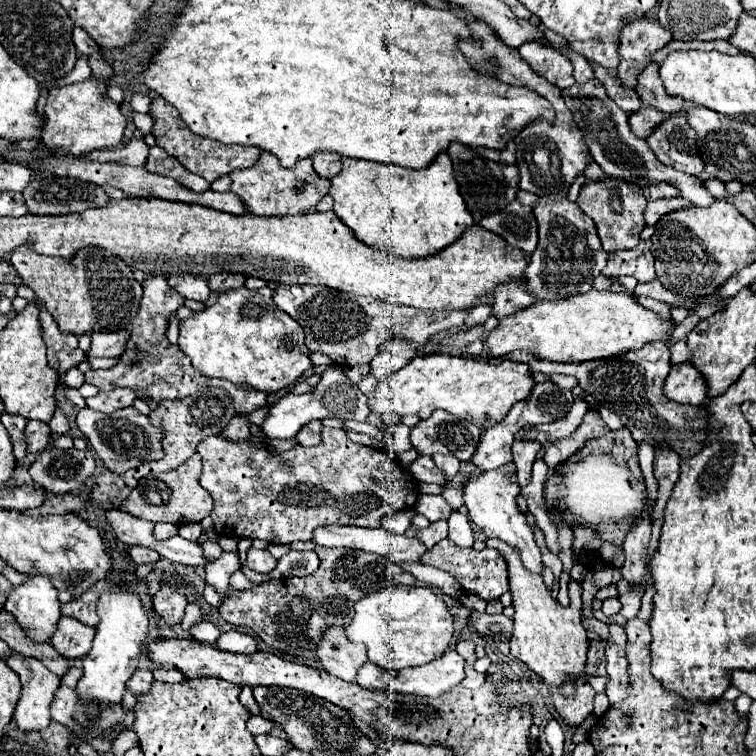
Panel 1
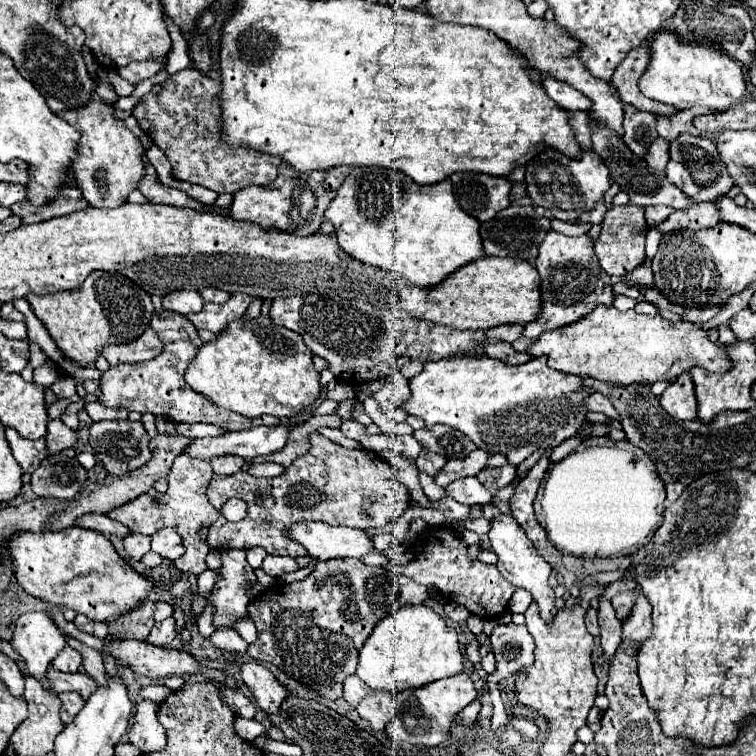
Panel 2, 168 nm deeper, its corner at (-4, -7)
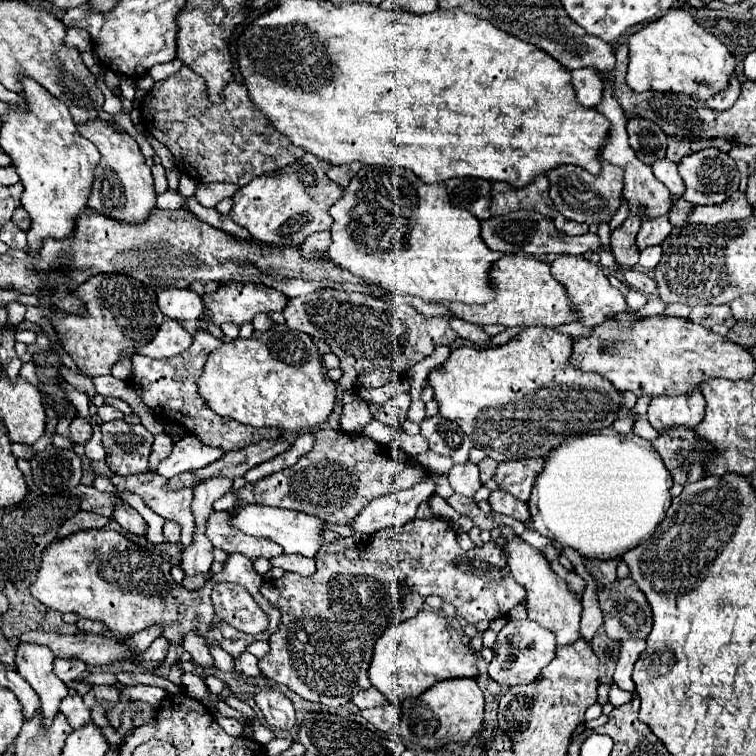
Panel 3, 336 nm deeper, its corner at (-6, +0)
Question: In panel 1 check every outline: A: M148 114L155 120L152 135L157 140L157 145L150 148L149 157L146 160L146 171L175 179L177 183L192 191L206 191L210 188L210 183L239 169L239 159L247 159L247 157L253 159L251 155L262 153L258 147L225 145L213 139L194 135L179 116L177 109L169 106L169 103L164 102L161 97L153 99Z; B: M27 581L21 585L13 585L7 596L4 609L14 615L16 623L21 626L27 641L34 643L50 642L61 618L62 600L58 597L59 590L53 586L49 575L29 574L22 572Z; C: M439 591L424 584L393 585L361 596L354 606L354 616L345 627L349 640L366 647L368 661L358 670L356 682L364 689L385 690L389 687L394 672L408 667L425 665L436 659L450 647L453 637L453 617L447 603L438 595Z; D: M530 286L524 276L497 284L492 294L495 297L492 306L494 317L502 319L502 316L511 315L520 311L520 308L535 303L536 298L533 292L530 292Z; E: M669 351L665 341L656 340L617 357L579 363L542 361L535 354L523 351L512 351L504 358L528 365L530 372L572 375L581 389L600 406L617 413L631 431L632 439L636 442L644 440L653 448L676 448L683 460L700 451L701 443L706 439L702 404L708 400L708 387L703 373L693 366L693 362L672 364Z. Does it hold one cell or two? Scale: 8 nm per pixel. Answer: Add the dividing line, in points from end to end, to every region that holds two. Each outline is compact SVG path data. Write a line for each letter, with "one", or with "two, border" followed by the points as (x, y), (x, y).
A: two, border (156, 145), (163, 148), (183, 166), (199, 174), (209, 183)
B: one
C: two, border (368, 660), (380, 666), (392, 673)
D: one
E: two, border (672, 364), (670, 371), (664, 378), (662, 392), (670, 400), (686, 405), (701, 406)

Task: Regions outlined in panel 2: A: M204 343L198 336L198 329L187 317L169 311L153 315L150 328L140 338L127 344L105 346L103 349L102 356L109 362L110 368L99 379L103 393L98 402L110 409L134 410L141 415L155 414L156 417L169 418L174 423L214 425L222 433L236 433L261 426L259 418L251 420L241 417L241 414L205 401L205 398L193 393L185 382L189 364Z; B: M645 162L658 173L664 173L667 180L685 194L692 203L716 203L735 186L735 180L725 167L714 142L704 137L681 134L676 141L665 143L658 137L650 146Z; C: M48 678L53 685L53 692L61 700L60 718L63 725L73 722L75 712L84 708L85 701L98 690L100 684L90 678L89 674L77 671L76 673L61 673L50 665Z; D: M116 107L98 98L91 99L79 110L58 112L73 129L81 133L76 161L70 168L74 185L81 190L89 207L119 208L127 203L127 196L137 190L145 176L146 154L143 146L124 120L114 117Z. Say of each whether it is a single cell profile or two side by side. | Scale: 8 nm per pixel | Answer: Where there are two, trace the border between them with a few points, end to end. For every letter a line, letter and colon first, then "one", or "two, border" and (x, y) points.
A: two, border (150, 326), (163, 343), (162, 352), (151, 359), (134, 363), (118, 363), (110, 367)
B: two, border (669, 143), (669, 158), (664, 172)
C: two, border (58, 694), (76, 691), (84, 701)
D: one

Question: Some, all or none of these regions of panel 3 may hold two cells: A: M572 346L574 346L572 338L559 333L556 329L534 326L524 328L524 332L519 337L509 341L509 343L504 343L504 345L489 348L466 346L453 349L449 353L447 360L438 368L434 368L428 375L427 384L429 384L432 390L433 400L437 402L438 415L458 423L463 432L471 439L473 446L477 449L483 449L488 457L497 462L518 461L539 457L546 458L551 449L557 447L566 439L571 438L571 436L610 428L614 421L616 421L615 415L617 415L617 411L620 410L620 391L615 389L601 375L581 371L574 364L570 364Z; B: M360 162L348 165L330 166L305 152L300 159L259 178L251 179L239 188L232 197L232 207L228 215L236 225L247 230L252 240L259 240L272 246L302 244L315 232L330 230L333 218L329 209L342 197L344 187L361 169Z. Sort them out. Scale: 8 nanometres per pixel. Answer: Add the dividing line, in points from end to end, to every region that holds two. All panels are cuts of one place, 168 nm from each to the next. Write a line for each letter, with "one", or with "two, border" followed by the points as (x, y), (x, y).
A: one
B: two, border (329, 165), (326, 168), (326, 174), (343, 188)

